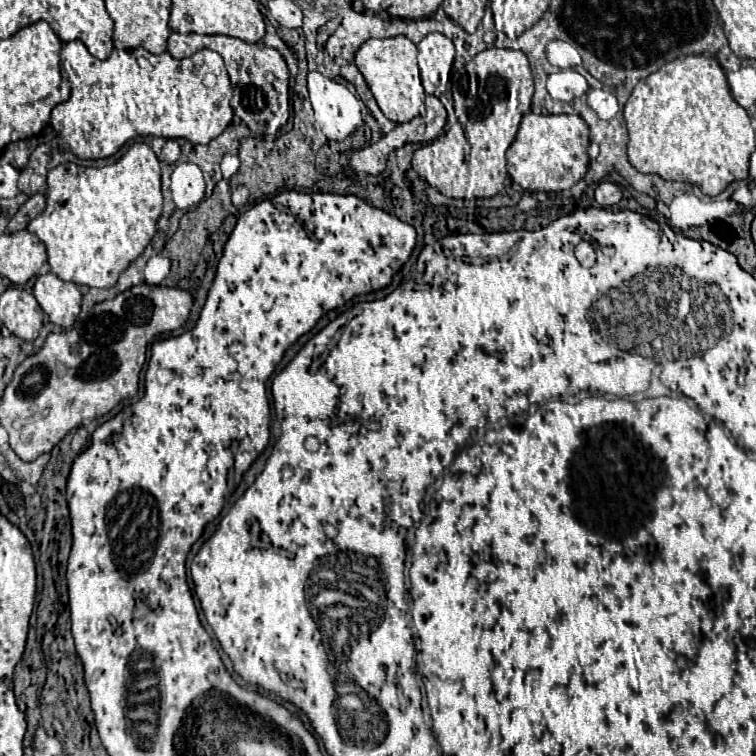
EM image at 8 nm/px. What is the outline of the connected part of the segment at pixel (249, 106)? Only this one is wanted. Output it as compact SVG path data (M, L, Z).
M173 32L169 36L167 52L173 58L185 58L195 54L201 48L209 48L217 52L231 78L233 112L249 126L249 130L257 136L275 134L289 120L289 70L283 56L265 44L247 44L239 38L231 36L201 36L201 34L179 34Z

